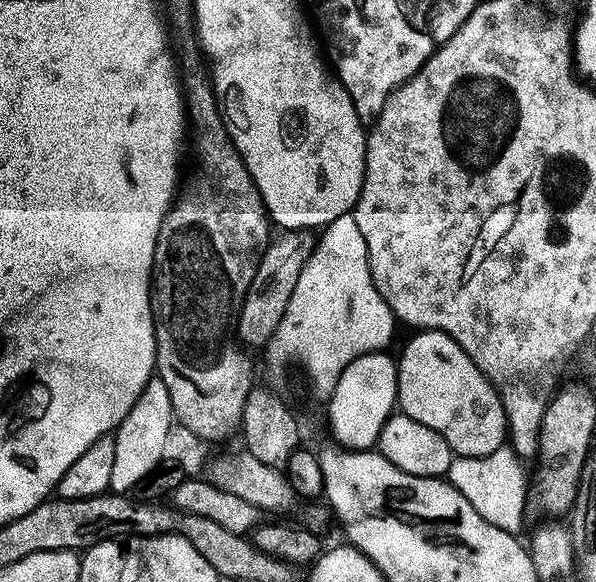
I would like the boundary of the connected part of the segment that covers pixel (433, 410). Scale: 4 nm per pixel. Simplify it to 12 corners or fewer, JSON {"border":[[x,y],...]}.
{"border":[[459,344],[398,357],[402,415],[455,456],[509,436],[496,385]]}

